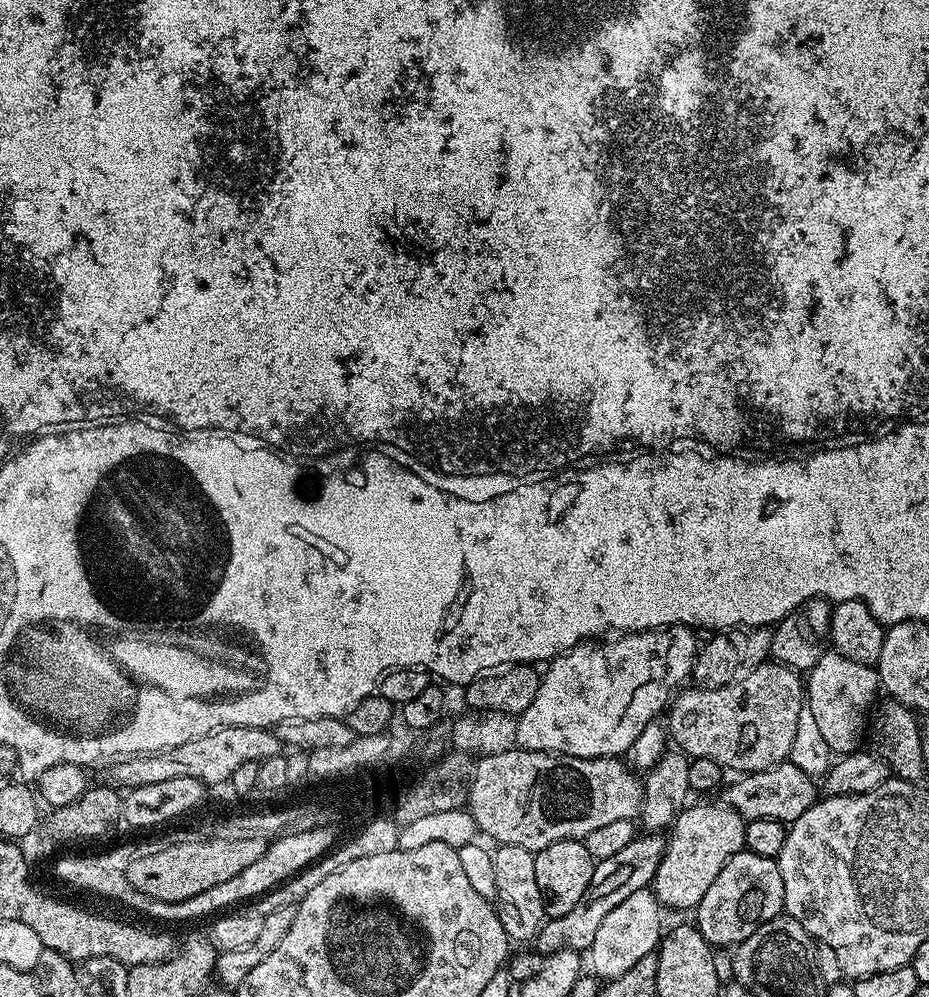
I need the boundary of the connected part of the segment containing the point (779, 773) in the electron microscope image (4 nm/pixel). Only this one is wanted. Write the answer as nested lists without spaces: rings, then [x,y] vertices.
[[[789,762],[775,764],[761,772],[749,772],[730,784],[723,789],[723,803],[733,808],[745,822],[758,818],[791,822],[802,818],[802,814],[810,810],[810,806],[818,799],[817,781]]]

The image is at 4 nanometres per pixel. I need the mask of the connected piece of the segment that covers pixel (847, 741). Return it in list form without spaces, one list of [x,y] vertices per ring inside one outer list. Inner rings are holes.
[[[836,650],[825,651],[806,676],[806,704],[831,753],[848,755],[857,749],[858,736],[879,693],[879,673],[869,664],[856,663]]]

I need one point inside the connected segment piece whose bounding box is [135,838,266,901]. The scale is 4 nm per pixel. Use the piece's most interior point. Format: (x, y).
(180, 871)

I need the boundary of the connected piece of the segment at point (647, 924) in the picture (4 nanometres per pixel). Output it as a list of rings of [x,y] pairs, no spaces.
[[[651,887],[634,890],[634,894],[618,903],[602,919],[594,942],[586,952],[586,956],[592,959],[591,971],[597,977],[610,981],[626,974],[626,970],[630,970],[630,966],[634,966],[634,962],[638,962],[646,954],[655,952],[662,939],[660,912],[662,913],[662,905]]]

